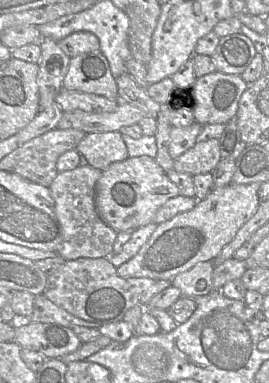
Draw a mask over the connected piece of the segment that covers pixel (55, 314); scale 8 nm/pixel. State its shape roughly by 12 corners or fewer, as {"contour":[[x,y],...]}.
{"contour":[[44,294],[34,297],[27,320],[20,321],[101,326],[74,316],[52,302]]}

